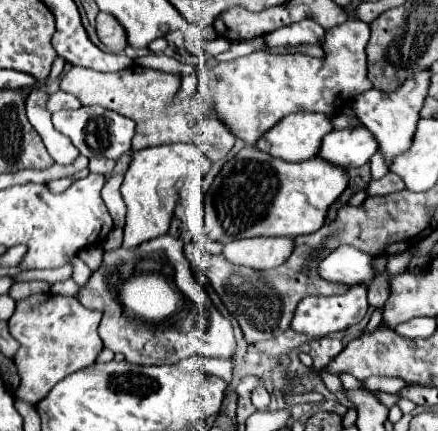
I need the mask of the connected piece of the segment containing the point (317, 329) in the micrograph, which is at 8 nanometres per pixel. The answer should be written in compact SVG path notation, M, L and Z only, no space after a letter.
M359 283L359 285L351 285L347 293L337 295L337 297L305 297L293 317L291 329L305 333L309 337L325 337L327 333L333 331L343 331L355 323L359 323L365 313L367 313L367 283Z

